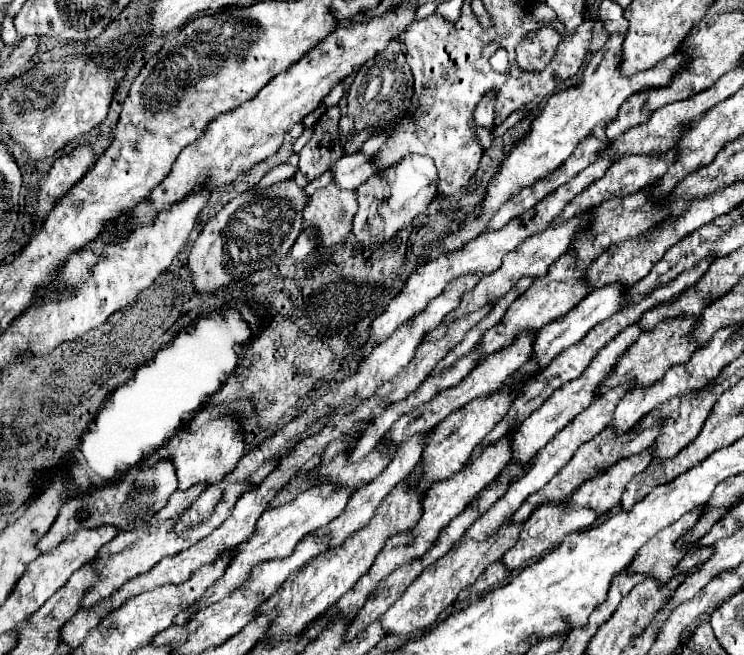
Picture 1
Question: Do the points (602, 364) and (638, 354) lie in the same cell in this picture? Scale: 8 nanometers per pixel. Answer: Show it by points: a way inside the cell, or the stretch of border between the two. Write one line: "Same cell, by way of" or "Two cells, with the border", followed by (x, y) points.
Two cells, with the border (600, 394), (600, 388), (609, 378), (609, 375), (613, 374), (619, 359), (633, 346), (633, 343), (638, 340), (644, 331)

